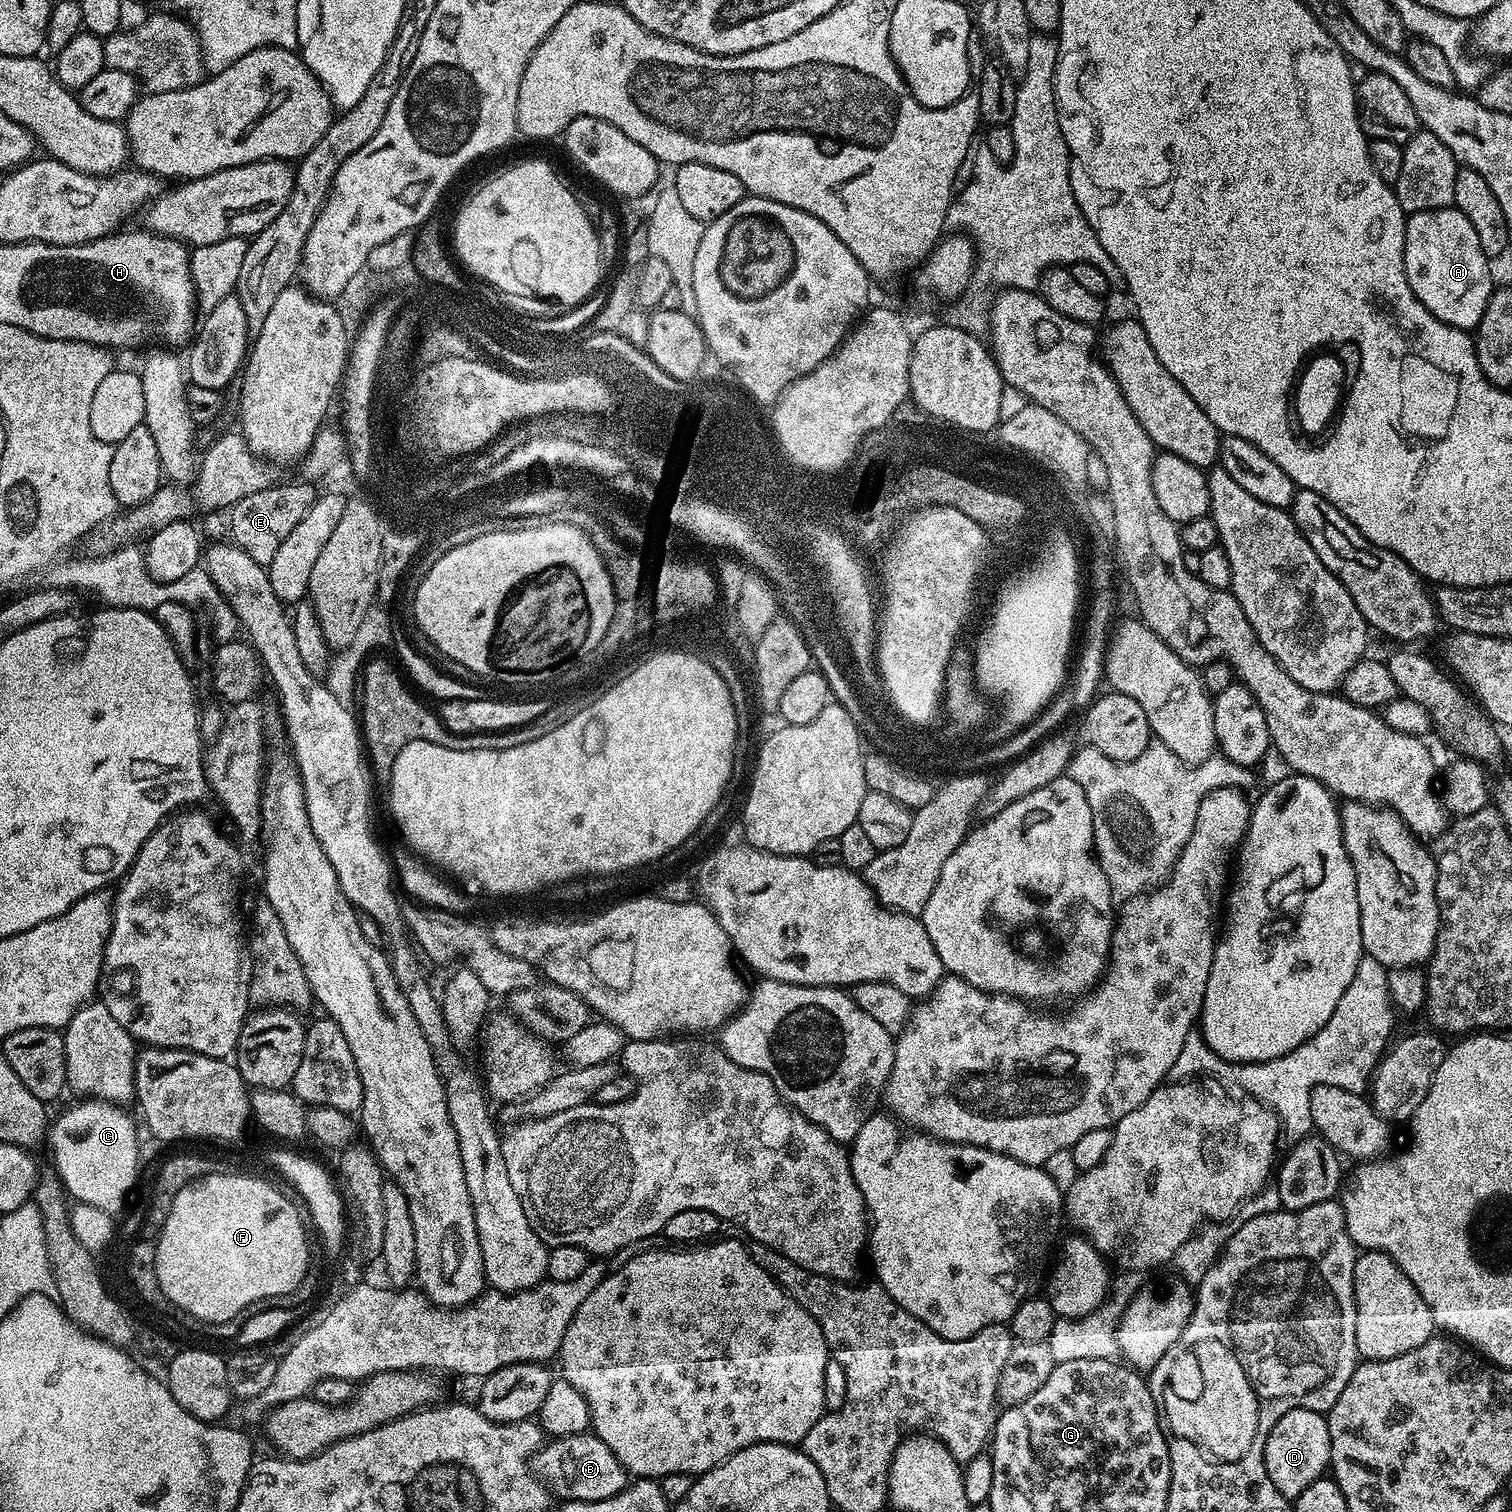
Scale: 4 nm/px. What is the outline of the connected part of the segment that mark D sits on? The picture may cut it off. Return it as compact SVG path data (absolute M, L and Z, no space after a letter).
M1295 1408L1282 1414L1266 1438L1264 1461L1266 1474L1270 1482L1274 1482L1274 1490L1278 1490L1278 1494L1289 1498L1302 1494L1310 1482L1321 1479L1329 1471L1332 1462L1327 1415L1305 1408Z

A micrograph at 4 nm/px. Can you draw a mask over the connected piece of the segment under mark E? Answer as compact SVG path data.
M277 482L271 488L258 490L254 494L246 494L246 498L233 504L227 513L227 535L231 543L246 550L246 554L250 554L254 562L266 566L274 562L274 553L278 551L278 546L282 546L282 541L290 534L290 530L294 530L294 526L302 522L306 510L310 510L317 495L317 489L312 489L308 484L283 482Z

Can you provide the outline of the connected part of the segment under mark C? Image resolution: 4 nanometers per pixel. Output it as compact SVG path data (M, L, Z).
M95 1098L76 1103L80 1104L66 1109L57 1120L55 1117L46 1133L47 1147L52 1147L55 1175L73 1201L119 1214L136 1184L136 1171L140 1168L136 1124L119 1104Z

